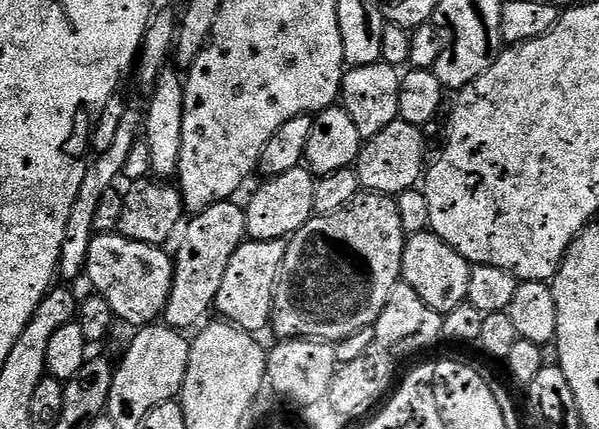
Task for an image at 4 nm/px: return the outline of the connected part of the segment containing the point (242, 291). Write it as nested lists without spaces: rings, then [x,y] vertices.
[[[245,240],[234,252],[222,279],[222,288],[214,307],[215,313],[223,321],[232,323],[247,334],[259,335],[259,330],[267,331],[272,320],[272,301],[276,291],[276,282],[280,279],[280,265],[286,256],[286,245],[281,240]]]

